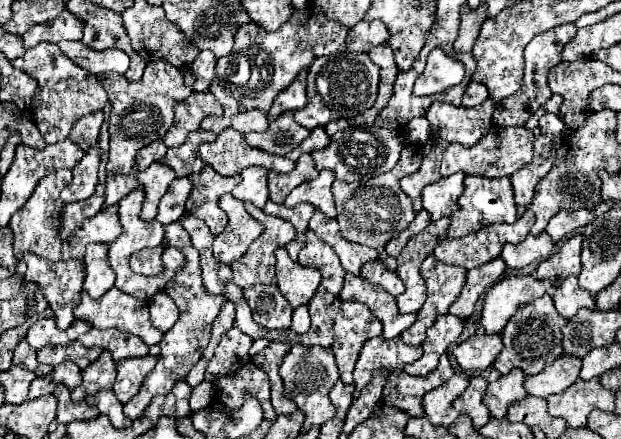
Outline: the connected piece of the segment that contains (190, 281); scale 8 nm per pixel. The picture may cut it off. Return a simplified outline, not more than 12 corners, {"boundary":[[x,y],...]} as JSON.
{"boundary":[[165,226],[185,268],[165,292],[181,310],[161,340],[155,370],[125,404],[137,420],[203,356],[223,296],[207,294],[187,230]]}

